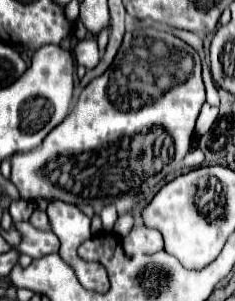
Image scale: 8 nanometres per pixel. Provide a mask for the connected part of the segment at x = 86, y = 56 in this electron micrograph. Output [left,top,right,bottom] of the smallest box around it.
[74,38,100,68]

